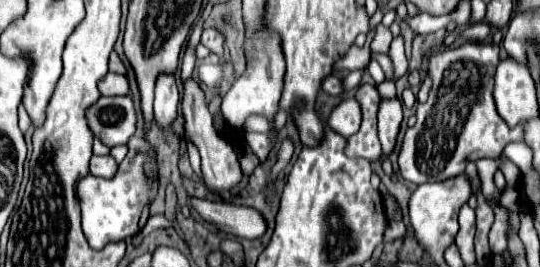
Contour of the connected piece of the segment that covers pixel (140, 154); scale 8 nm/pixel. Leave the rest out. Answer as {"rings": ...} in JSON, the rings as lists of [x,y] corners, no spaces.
{"rings":[[[136,133],[128,141],[128,155],[120,163],[116,177],[104,179],[86,175],[80,179],[78,199],[82,207],[82,229],[92,249],[104,249],[108,243],[124,241],[144,229],[150,217],[150,203],[158,197],[158,183],[154,183],[154,191],[146,191],[146,171],[142,171],[142,163],[146,163],[146,159],[156,159],[156,149]]]}

